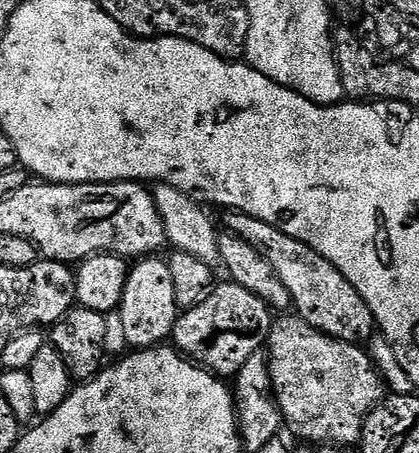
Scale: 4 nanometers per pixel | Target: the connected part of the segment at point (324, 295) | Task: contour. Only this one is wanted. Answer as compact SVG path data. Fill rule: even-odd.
M236 211L234 216L233 230L237 236L259 250L266 250L272 257L280 256L281 259L295 264L291 268L291 273L286 273L285 283L297 301L298 315L304 320L309 321L320 332L326 332L328 336L348 342L363 342L363 339L366 341L372 335L370 332L376 331L377 321L367 304L367 297L359 293L348 276L326 256L288 234L282 227L268 224L266 220L259 220L258 217L241 211Z

